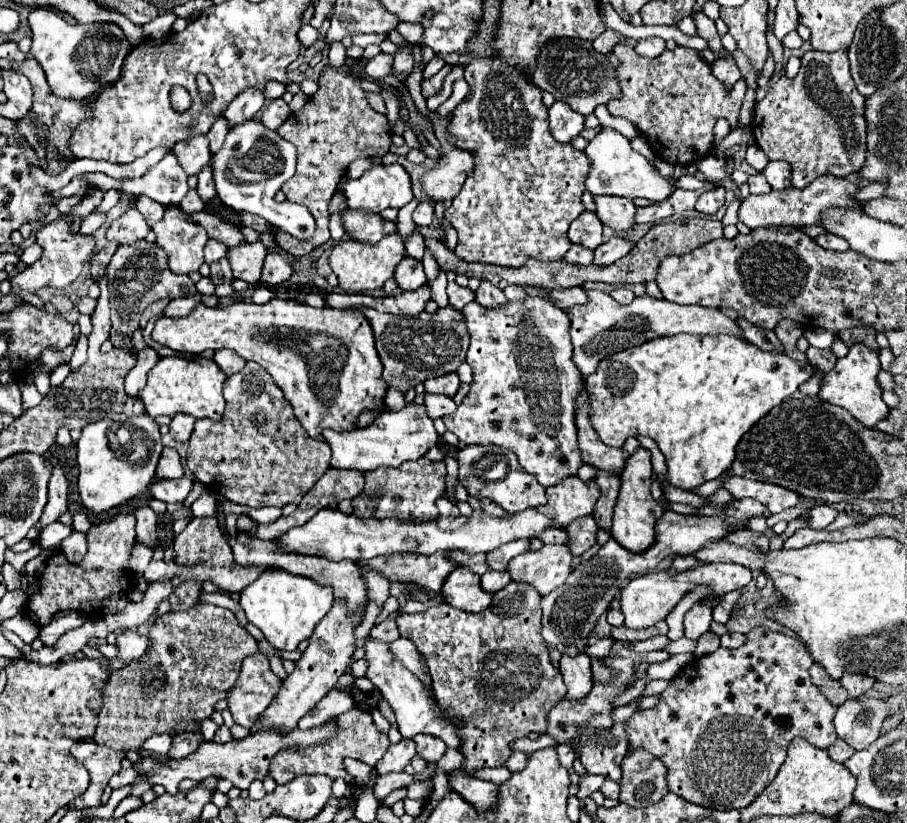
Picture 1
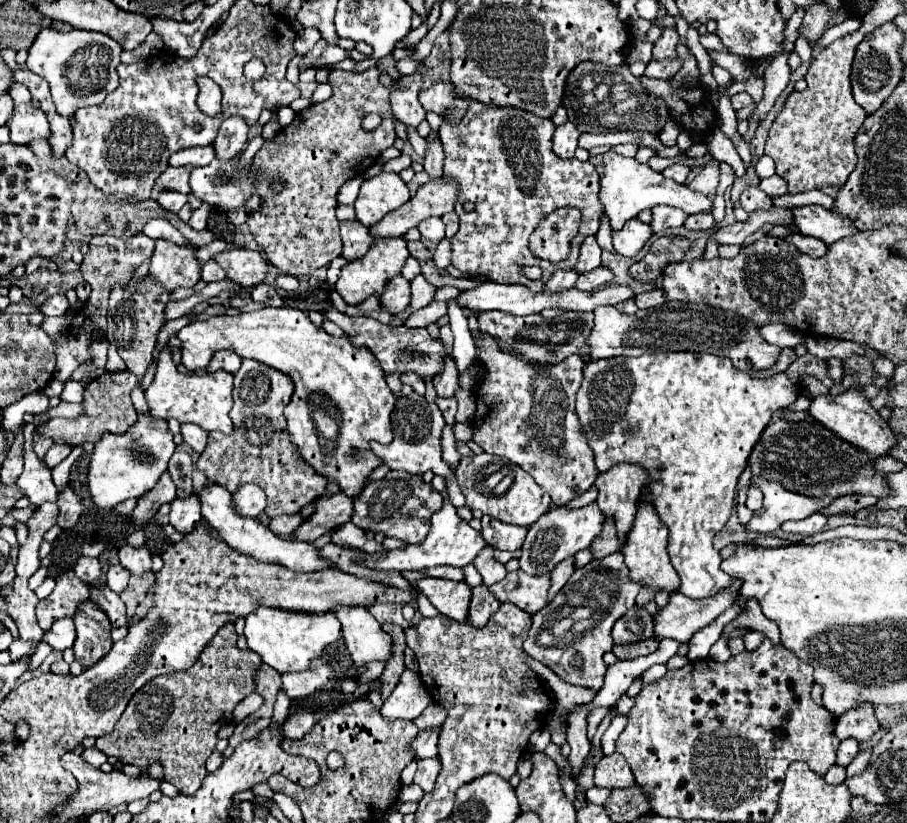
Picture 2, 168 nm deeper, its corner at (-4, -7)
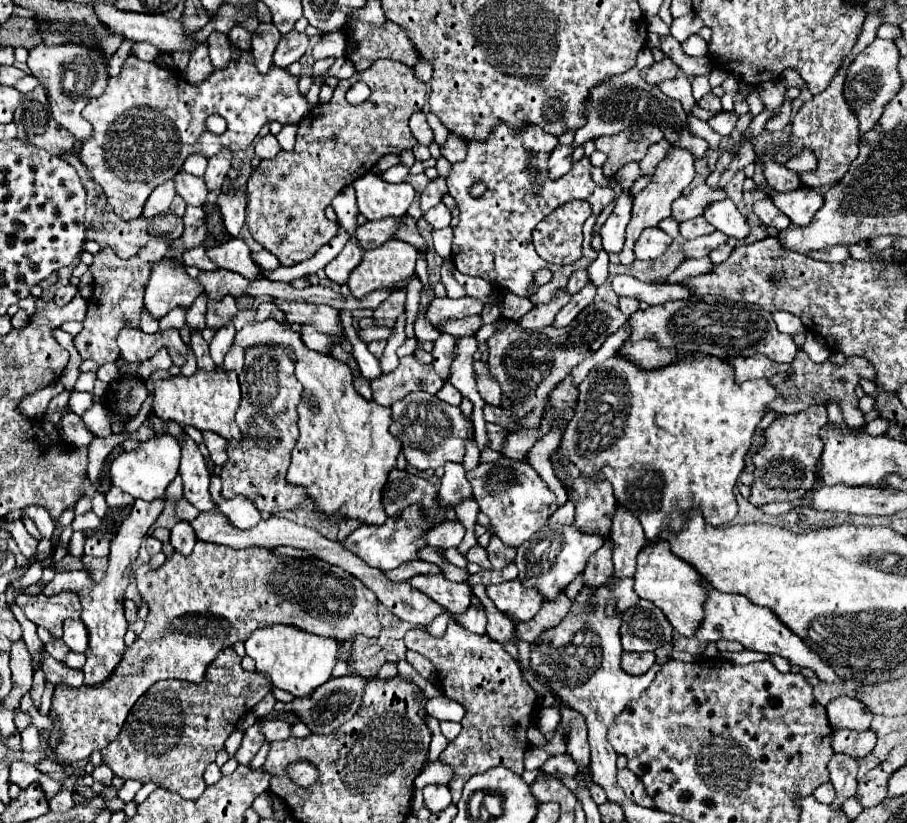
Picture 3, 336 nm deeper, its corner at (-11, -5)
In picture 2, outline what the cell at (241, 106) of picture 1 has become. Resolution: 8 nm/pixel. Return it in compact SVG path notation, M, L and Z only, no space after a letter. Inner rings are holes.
M226 118L214 140L214 152L218 160L230 160L238 156L248 142L248 124L242 118Z

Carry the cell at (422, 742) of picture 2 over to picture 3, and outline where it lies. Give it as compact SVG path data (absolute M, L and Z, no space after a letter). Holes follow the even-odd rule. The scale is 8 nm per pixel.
M449 720L441 722L441 734L443 734L447 740L457 738L459 732L461 732L461 724L459 724L459 722L449 722Z

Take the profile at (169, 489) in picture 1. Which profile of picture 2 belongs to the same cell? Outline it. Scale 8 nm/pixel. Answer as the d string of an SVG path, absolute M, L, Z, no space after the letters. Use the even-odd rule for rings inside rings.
M190 496L186 500L176 498L172 502L170 508L170 524L174 526L176 532L188 536L196 530L198 522L200 522L202 514L200 514L200 502L196 500L196 496Z

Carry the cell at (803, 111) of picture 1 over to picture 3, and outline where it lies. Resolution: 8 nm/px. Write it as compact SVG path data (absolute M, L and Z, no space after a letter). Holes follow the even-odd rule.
M875 12L865 18L865 24L863 24L863 28L859 32L859 38L857 38L857 44L853 46L853 50L849 52L849 56L843 58L843 64L837 70L837 74L833 76L831 84L821 94L817 94L811 100L807 100L799 108L799 112L795 114L795 118L791 122L791 134L787 138L787 142L783 142L781 150L789 158L799 156L803 150L813 152L815 158L817 158L817 168L815 170L809 170L809 172L801 172L799 174L801 186L821 188L821 186L837 184L845 176L849 164L857 158L857 152L859 152L859 120L857 120L857 114L851 110L849 102L845 100L843 84L845 84L847 70L849 70L851 62L857 58L857 54L861 54L875 40L875 32L877 32L877 26L879 24L881 24L881 18Z

